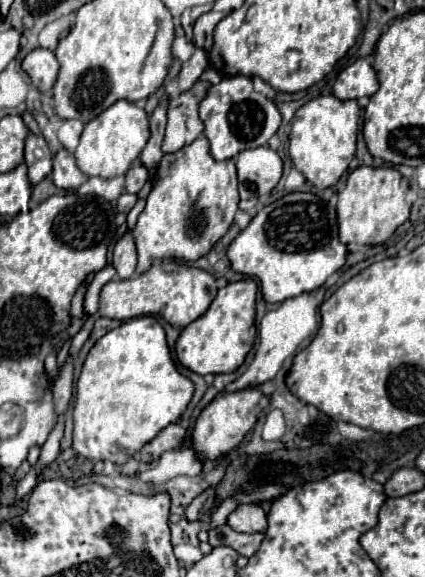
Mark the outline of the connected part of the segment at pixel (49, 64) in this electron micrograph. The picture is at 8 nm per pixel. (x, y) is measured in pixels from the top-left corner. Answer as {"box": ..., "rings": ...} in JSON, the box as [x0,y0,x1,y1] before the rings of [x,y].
{"box":[22,49,58,93],"rings":[[[34,49],[32,53],[28,53],[22,61],[22,69],[30,75],[32,85],[40,93],[50,91],[58,77],[58,61],[54,51],[50,49]]]}

